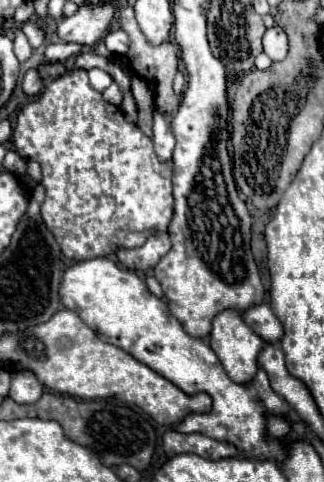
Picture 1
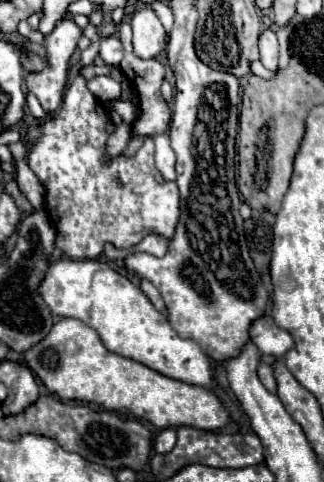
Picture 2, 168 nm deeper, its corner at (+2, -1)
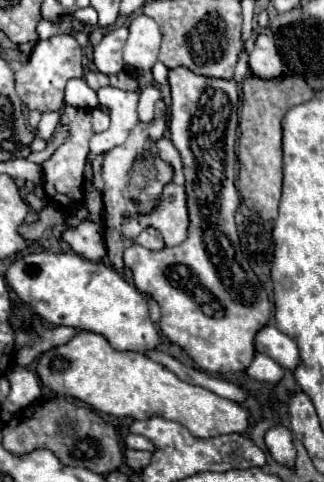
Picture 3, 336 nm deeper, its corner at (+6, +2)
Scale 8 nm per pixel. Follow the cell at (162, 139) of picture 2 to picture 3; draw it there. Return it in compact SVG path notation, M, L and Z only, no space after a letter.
M164 136L162 140L158 140L158 150L160 150L160 156L174 166L174 184L184 186L184 174L182 174L180 152L176 150L176 146L172 144L172 140L170 140L168 136Z

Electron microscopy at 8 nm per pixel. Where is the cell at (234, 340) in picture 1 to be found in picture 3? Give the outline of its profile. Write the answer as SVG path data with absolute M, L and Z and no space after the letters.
M276 426L276 428L268 430L266 446L268 446L268 450L276 462L286 464L286 466L294 464L296 450L292 446L292 434L286 426Z

